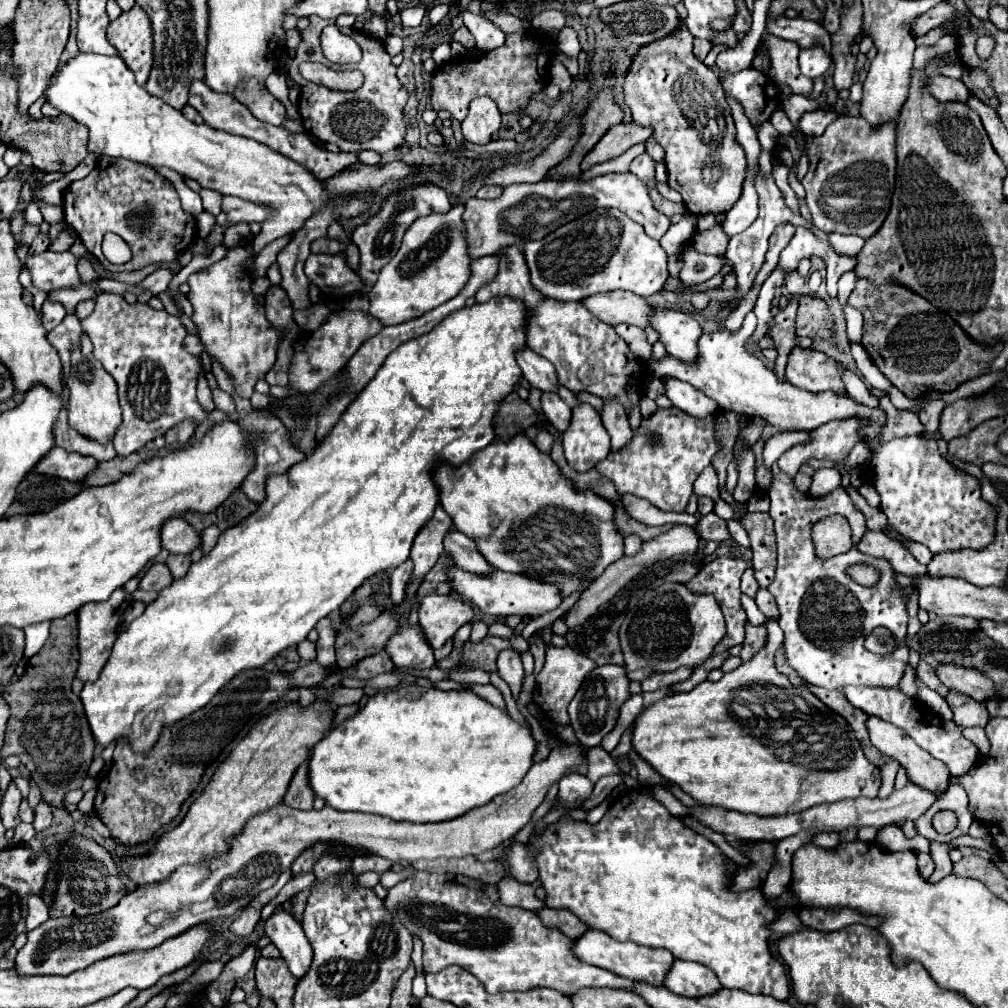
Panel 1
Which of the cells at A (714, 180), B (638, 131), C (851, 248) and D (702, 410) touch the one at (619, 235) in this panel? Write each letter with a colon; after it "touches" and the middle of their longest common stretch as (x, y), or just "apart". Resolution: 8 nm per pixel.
A: apart
B: apart
C: apart
D: apart

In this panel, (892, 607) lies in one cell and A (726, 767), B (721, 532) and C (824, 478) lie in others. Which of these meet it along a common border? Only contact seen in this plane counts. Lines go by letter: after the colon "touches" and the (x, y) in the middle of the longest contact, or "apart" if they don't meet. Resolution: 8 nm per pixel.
A: touches (782, 631)
B: apart
C: touches (823, 493)

